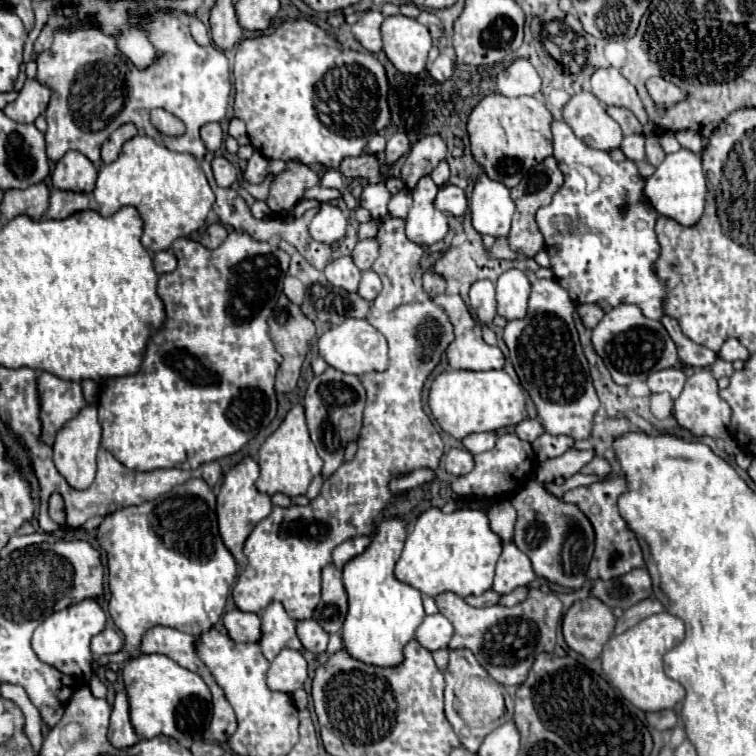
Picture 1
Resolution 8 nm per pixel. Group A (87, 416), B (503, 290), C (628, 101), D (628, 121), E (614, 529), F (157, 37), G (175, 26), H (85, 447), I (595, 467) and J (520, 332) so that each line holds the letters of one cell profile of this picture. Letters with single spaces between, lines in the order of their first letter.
A H
B
C
D
E
F G
I
J

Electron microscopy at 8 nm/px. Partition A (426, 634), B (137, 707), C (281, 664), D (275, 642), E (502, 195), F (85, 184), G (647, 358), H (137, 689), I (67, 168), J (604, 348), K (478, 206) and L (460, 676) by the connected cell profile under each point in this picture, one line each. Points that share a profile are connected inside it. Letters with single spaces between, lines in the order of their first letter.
A
B H
C
D
E K
F I
G J
L

